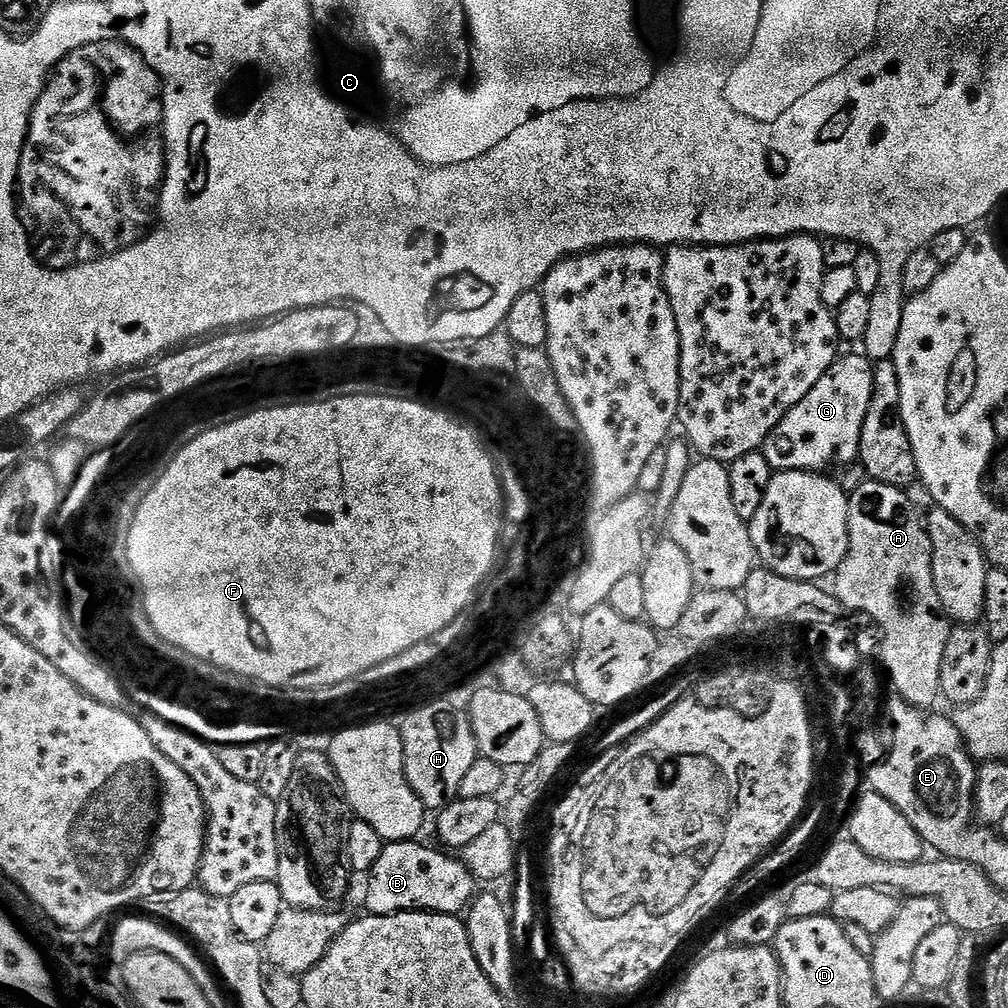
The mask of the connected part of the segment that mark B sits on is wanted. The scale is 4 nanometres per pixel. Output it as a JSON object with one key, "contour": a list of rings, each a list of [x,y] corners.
{"contour":[[[415,839],[394,840],[383,845],[380,857],[372,864],[370,873],[372,881],[368,884],[368,904],[373,913],[407,912],[412,909],[431,910],[434,912],[459,913],[459,908],[467,909],[477,895],[476,880],[472,877],[473,869],[455,860],[447,851],[439,852],[436,848],[427,848],[424,844],[416,844]]]}

